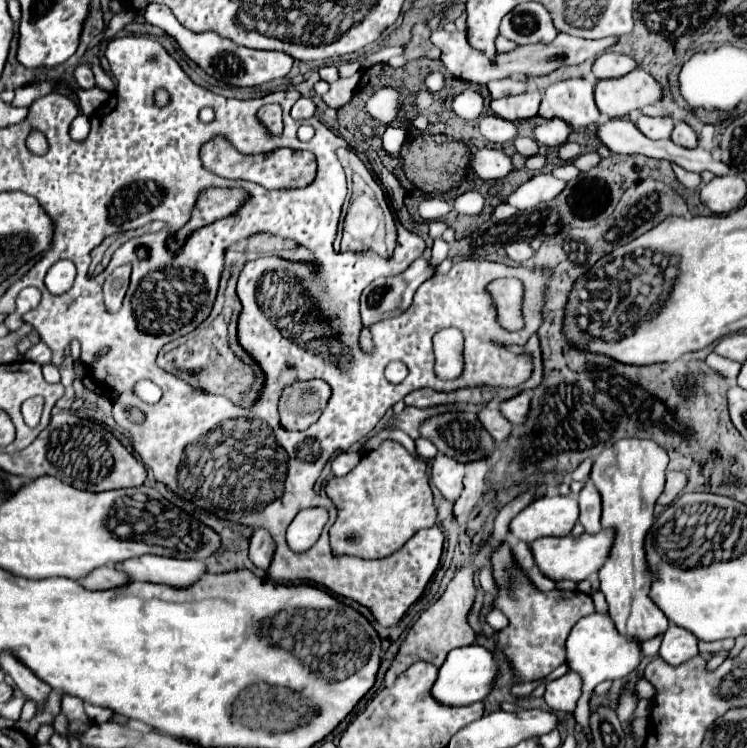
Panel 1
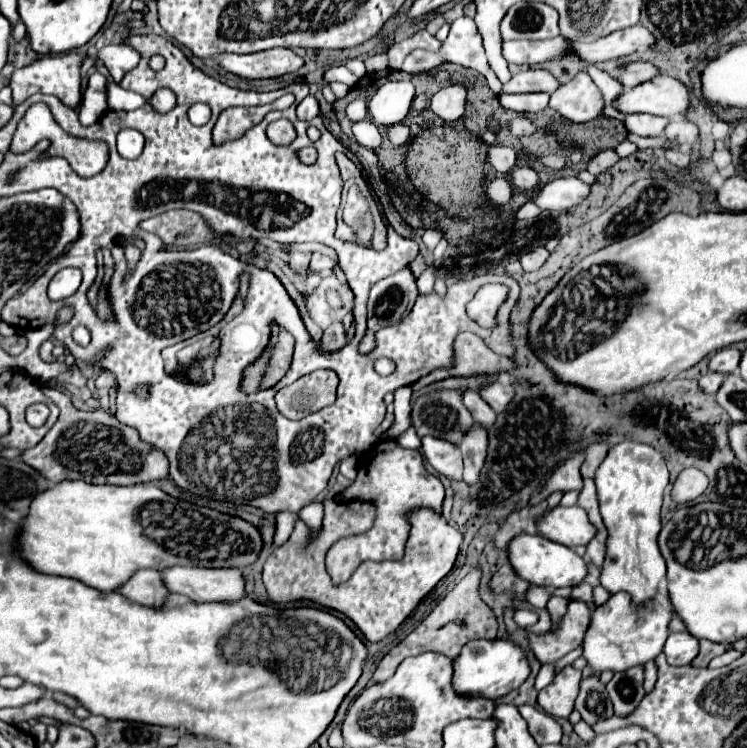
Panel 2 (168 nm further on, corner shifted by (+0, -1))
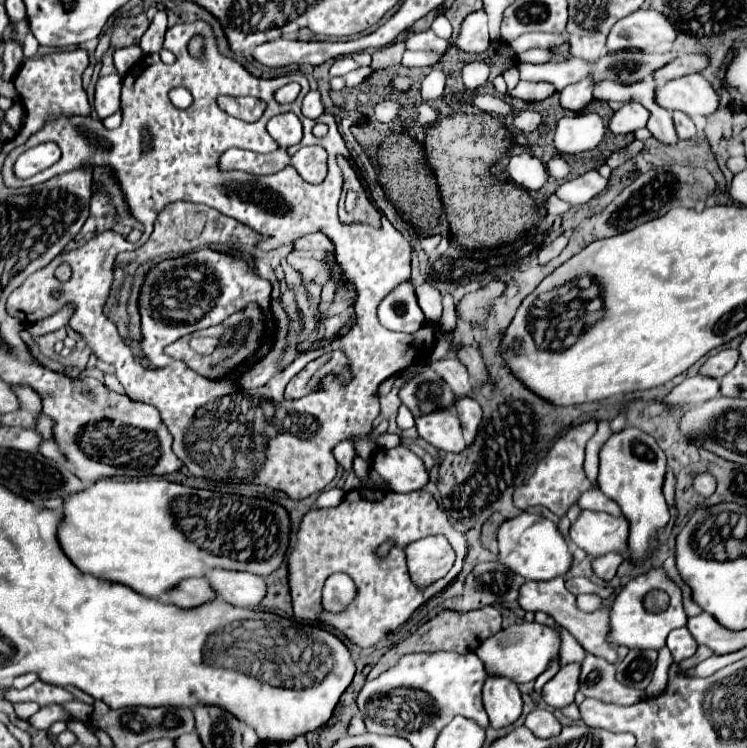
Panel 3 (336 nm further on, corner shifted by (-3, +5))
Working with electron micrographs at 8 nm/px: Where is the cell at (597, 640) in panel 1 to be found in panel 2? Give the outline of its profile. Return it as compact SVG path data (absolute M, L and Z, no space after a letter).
M614 594L606 604L598 606L590 618L590 624L584 634L584 658L594 674L602 674L604 670L624 672L632 666L642 666L648 660L654 660L668 638L668 622L672 612L662 600L650 600L646 606L632 608L628 594Z

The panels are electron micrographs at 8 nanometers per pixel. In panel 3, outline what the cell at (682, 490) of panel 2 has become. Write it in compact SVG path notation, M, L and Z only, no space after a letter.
M699 474L695 478L695 490L701 494L701 496L711 496L717 488L717 480L711 476L711 474Z

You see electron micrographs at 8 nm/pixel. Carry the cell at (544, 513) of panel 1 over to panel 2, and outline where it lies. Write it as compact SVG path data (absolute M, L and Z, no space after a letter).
M558 504L552 510L546 510L542 518L536 518L538 534L550 538L552 542L564 544L568 548L586 546L596 534L596 528L590 524L588 514L580 506L562 506Z

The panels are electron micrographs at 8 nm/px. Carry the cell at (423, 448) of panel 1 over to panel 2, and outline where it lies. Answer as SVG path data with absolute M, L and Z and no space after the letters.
M408 428L406 432L402 432L398 438L396 438L396 442L402 446L402 448L410 448L410 450L420 450L420 438L418 438L418 434L416 434L416 430L414 428Z

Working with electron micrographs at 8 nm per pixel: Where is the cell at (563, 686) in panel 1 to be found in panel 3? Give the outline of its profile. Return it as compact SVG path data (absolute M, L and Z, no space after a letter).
M567 664L565 668L561 668L543 686L543 700L555 708L573 704L575 694L579 690L579 674L581 674L581 664Z

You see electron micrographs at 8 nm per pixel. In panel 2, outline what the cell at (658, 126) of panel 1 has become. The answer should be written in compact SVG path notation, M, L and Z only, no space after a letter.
M628 114L624 120L628 132L638 136L662 136L668 122L670 122L668 118L650 116L650 114Z

